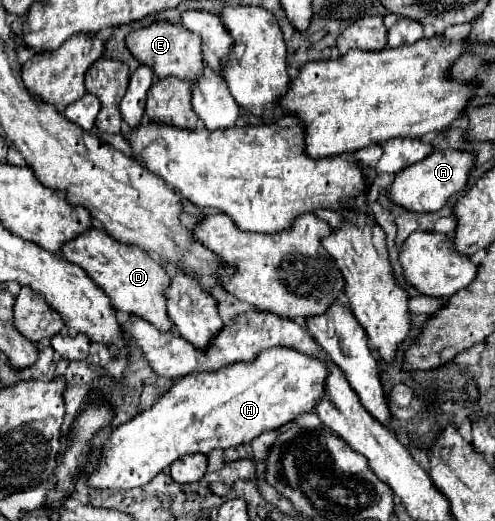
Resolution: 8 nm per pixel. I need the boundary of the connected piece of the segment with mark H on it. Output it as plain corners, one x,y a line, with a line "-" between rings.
271,347
267,351
259,351
251,363
233,363
231,367
223,367
223,371
185,375
183,379
175,381
151,409
137,413
131,421
119,425
111,433
99,467
89,477
89,485
97,489
141,487
173,461
189,453
207,455
213,449
229,449
241,443
251,443
261,433
281,429
283,425
293,423
297,417
315,411
315,403
319,403
319,399
325,395
327,375
329,371
321,359
303,355
301,351
291,351
291,347

